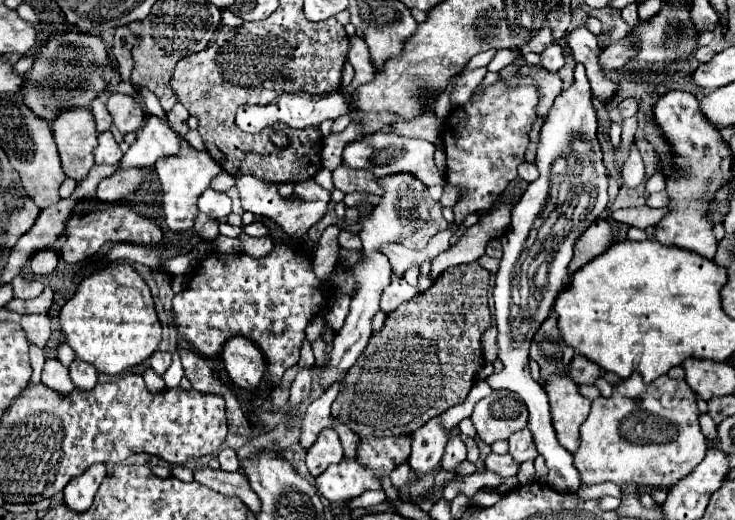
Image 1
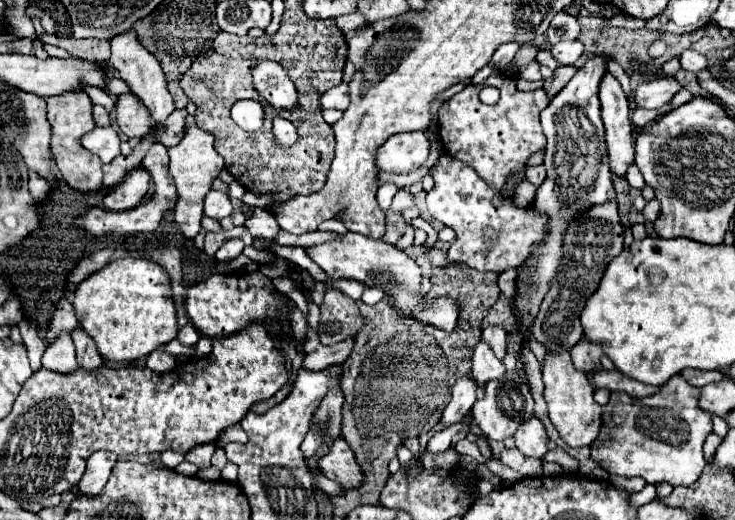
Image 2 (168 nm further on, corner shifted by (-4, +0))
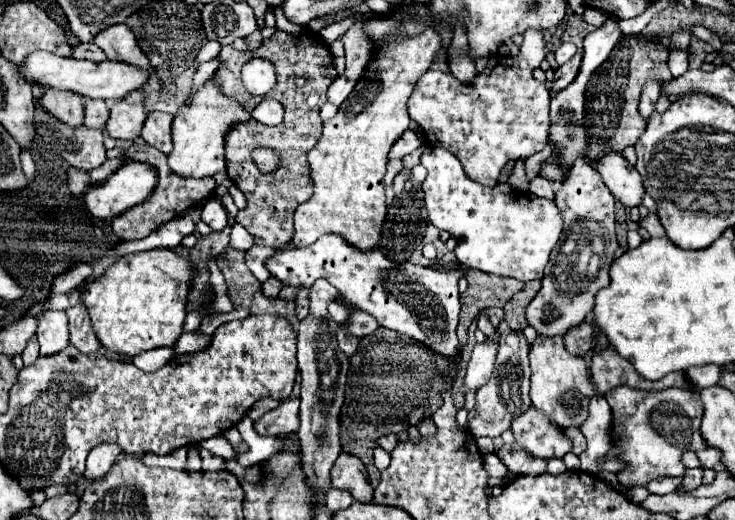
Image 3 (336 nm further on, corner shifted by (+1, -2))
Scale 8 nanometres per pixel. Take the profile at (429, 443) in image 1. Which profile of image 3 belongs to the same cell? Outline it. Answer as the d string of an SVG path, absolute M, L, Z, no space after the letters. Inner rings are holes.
M499 334L491 336L489 340L493 340L493 346L483 346L483 344L475 344L471 360L467 364L467 372L465 372L465 380L463 380L463 394L471 392L471 390L479 390L481 386L487 384L491 372L493 372L493 364L495 364L495 356L497 356L497 340Z

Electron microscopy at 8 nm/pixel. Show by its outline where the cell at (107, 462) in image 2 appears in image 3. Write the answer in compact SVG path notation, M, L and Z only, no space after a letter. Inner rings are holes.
M101 444L101 446L93 448L87 456L85 478L89 478L89 480L103 478L119 456L121 456L121 448L117 444Z

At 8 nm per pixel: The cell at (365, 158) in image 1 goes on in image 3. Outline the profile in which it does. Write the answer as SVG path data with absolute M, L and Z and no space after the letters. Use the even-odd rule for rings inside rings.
M407 130L391 148L389 160L403 160L407 154L411 154L415 148L421 146L421 140L415 136L413 130Z

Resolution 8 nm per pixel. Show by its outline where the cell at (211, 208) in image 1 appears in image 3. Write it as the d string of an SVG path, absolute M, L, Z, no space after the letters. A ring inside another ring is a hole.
M209 198L203 206L203 222L211 226L211 230L223 230L227 226L227 210L219 198Z

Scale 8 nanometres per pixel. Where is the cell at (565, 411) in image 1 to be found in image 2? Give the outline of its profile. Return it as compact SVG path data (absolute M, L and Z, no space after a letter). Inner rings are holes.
M546 350L544 366L542 366L542 380L544 380L544 398L548 402L548 416L554 428L560 432L562 440L572 446L590 446L598 436L602 426L602 406L594 402L594 386L588 380L588 374L578 372L572 364L570 352L566 350Z

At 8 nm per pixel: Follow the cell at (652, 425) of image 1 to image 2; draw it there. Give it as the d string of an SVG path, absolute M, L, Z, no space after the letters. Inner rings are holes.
M680 374L670 378L670 382L666 382L658 394L642 400L642 404L638 404L638 400L626 394L614 392L612 400L604 406L604 414L602 414L604 426L600 428L600 434L592 444L592 460L604 464L608 474L626 476L626 478L640 476L648 484L668 482L672 486L678 484L688 486L696 482L698 476L702 474L702 468L706 466L702 446L706 436L712 434L712 418L698 406L698 398L700 398L700 388L690 386Z

